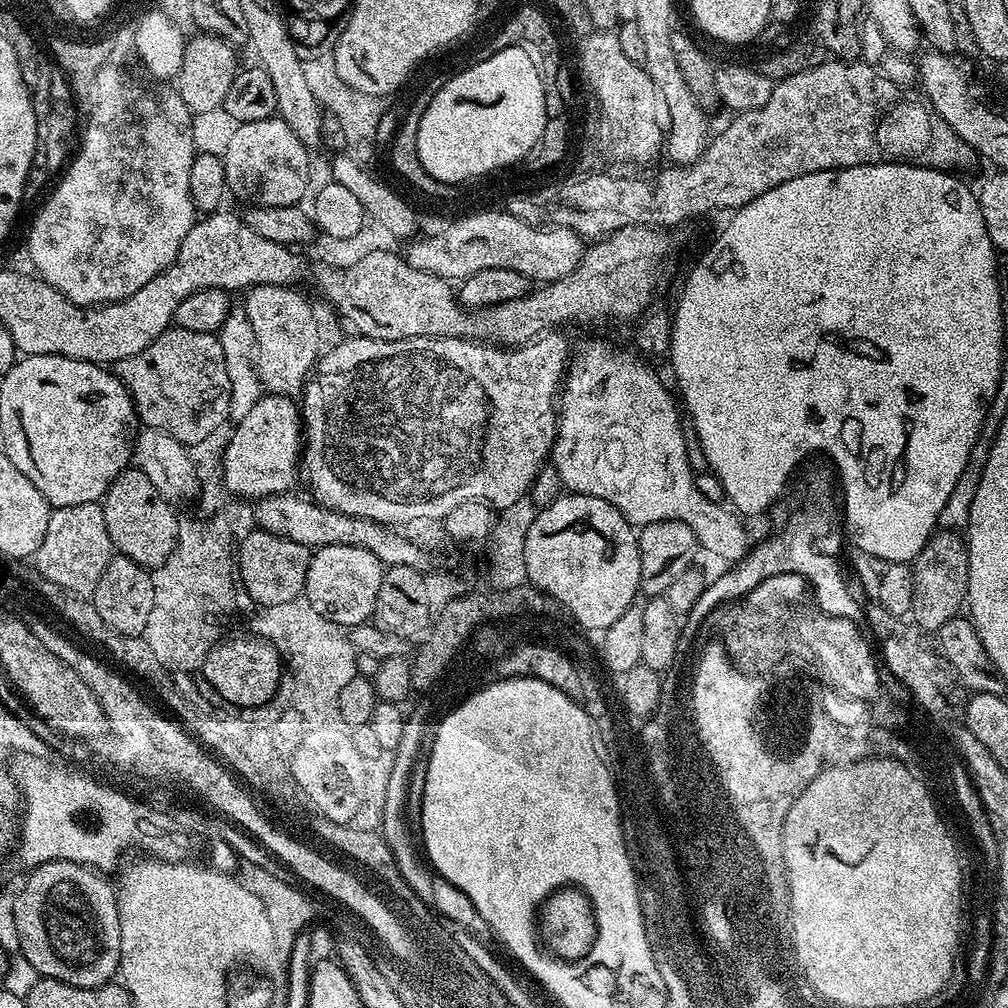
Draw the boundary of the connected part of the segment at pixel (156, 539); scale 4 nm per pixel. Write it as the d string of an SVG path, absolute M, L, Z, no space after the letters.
M135 466L125 468L109 486L102 507L106 514L106 530L110 534L110 542L119 555L149 570L166 562L176 545L180 520L172 509L175 507L162 494L158 494L158 490L154 490L154 482L150 482L146 474L142 474Z

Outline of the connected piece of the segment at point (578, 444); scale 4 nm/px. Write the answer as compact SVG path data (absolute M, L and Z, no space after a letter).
M600 340L590 341L577 356L575 353L571 357L564 377L558 397L556 441L550 462L558 470L568 492L610 502L610 506L618 509L634 526L663 520L682 522L694 530L696 543L703 551L705 548L710 555L728 560L724 562L740 560L750 550L745 521L731 507L702 498L702 490L698 490L696 485L697 473L688 461L690 440L684 437L686 424L677 397L670 388L669 392L659 374L642 357L612 344L603 344Z

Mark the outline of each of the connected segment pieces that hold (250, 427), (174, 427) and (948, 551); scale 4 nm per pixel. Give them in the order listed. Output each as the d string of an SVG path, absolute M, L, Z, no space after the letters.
M264 394L250 414L234 424L222 455L222 484L234 495L245 496L249 502L255 502L264 496L278 496L295 489L292 487L296 484L296 475L302 472L302 412L294 401L291 395Z
M170 327L158 334L142 354L117 362L114 371L132 396L139 423L162 430L186 446L223 429L229 419L230 379L222 344L216 334Z
M952 530L937 531L912 564L914 606L911 623L925 634L935 634L965 607L968 598L968 550L963 535Z

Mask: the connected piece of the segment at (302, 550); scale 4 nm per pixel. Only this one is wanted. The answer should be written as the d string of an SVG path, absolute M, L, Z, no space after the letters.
M253 527L251 531L245 531L239 538L239 575L243 591L256 596L257 605L262 608L301 599L313 549L302 546L302 542L290 542L290 538L270 534L265 528Z

